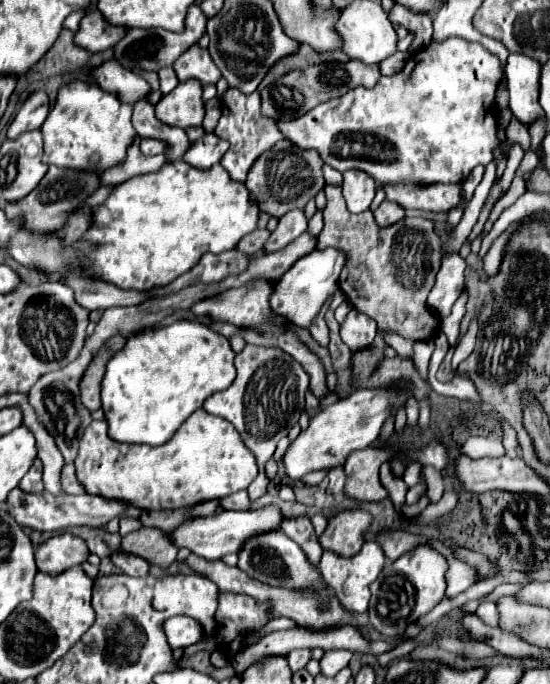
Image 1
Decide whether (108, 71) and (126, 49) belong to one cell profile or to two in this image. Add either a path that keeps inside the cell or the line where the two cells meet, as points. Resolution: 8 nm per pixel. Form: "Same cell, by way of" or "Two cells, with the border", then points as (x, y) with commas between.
Two cells, with the border (114, 59), (114, 61), (120, 62), (121, 66), (124, 66), (129, 70), (135, 70)

